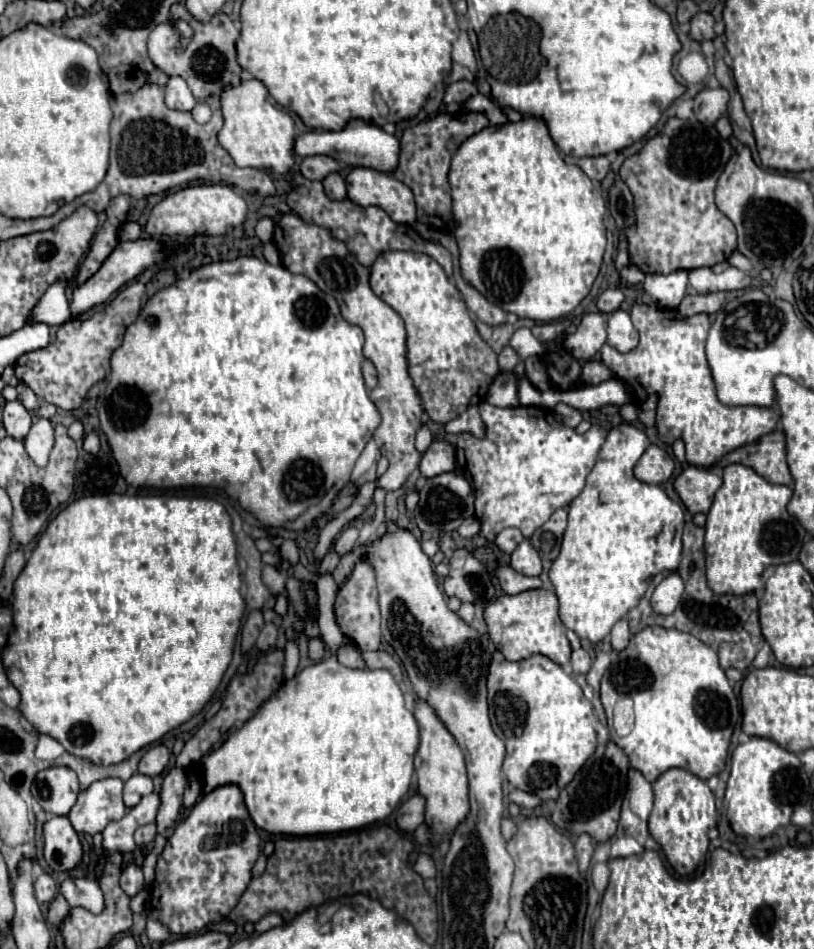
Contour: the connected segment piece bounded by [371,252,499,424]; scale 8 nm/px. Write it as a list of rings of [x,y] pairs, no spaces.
[[[383,252],[371,266],[371,290],[405,322],[409,374],[433,422],[447,424],[459,416],[479,388],[485,396],[487,386],[499,374],[497,354],[479,336],[461,292],[431,256]]]

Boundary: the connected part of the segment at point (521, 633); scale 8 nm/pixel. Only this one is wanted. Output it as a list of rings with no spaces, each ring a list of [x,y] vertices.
[[[551,588],[527,590],[515,596],[499,596],[485,608],[485,622],[489,628],[489,638],[507,660],[525,660],[533,654],[543,654],[559,666],[565,666],[571,658],[571,644],[565,634],[567,628],[559,618],[557,596]]]

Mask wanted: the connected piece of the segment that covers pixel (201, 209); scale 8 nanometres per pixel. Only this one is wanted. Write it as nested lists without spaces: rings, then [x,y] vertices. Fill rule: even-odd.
[[[199,184],[183,188],[165,200],[161,200],[149,214],[145,232],[149,236],[185,236],[193,238],[199,234],[221,236],[227,230],[243,224],[247,218],[247,202],[233,192],[227,184]]]

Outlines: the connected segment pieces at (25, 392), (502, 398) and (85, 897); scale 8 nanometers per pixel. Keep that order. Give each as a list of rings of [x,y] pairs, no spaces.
[[[19,384],[17,386],[17,392],[19,392],[19,402],[29,410],[29,412],[33,412],[33,410],[37,410],[37,406],[39,406],[39,400],[37,400],[37,396],[33,394],[33,390],[29,388],[29,386],[25,386],[25,384]]]
[[[511,374],[499,376],[493,380],[491,388],[489,388],[489,396],[487,402],[493,406],[501,406],[501,408],[509,408],[509,406],[517,406],[517,378]]]
[[[67,878],[61,884],[61,894],[69,902],[69,906],[81,906],[93,914],[99,914],[103,910],[103,894],[97,882],[89,878]]]

